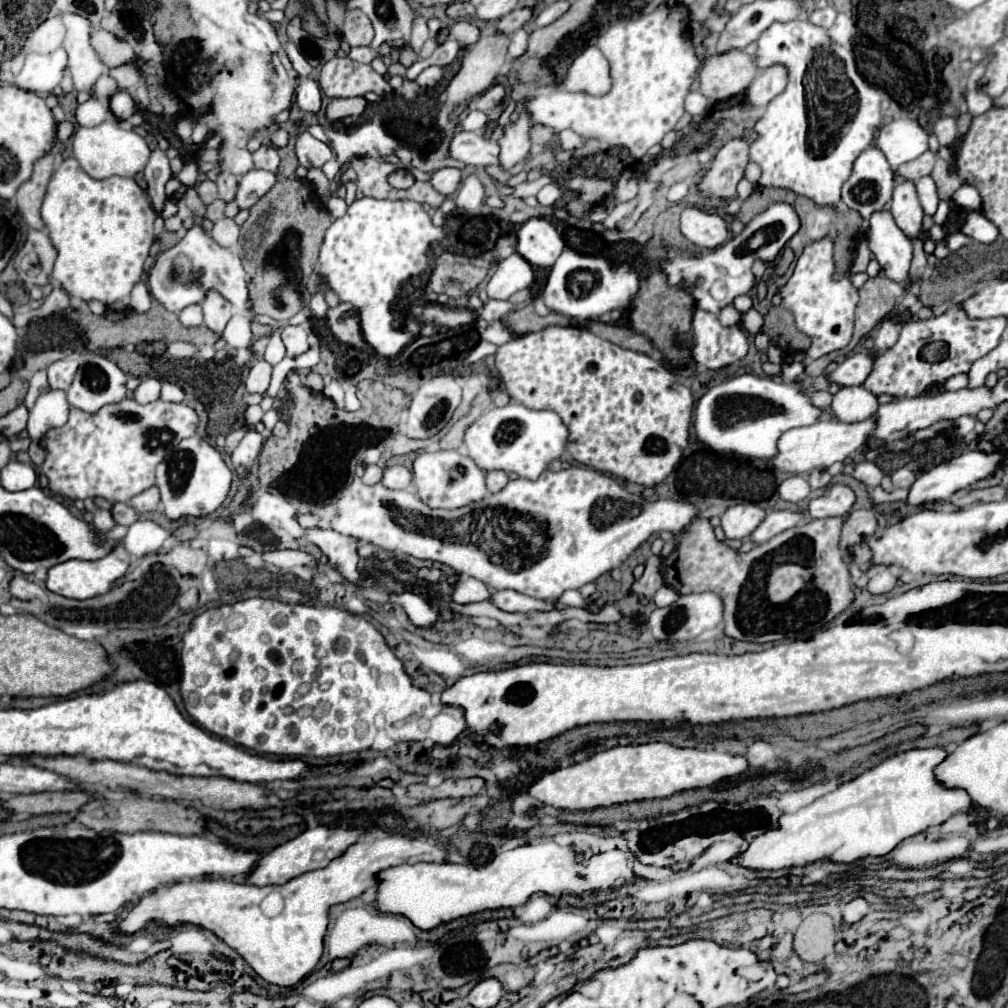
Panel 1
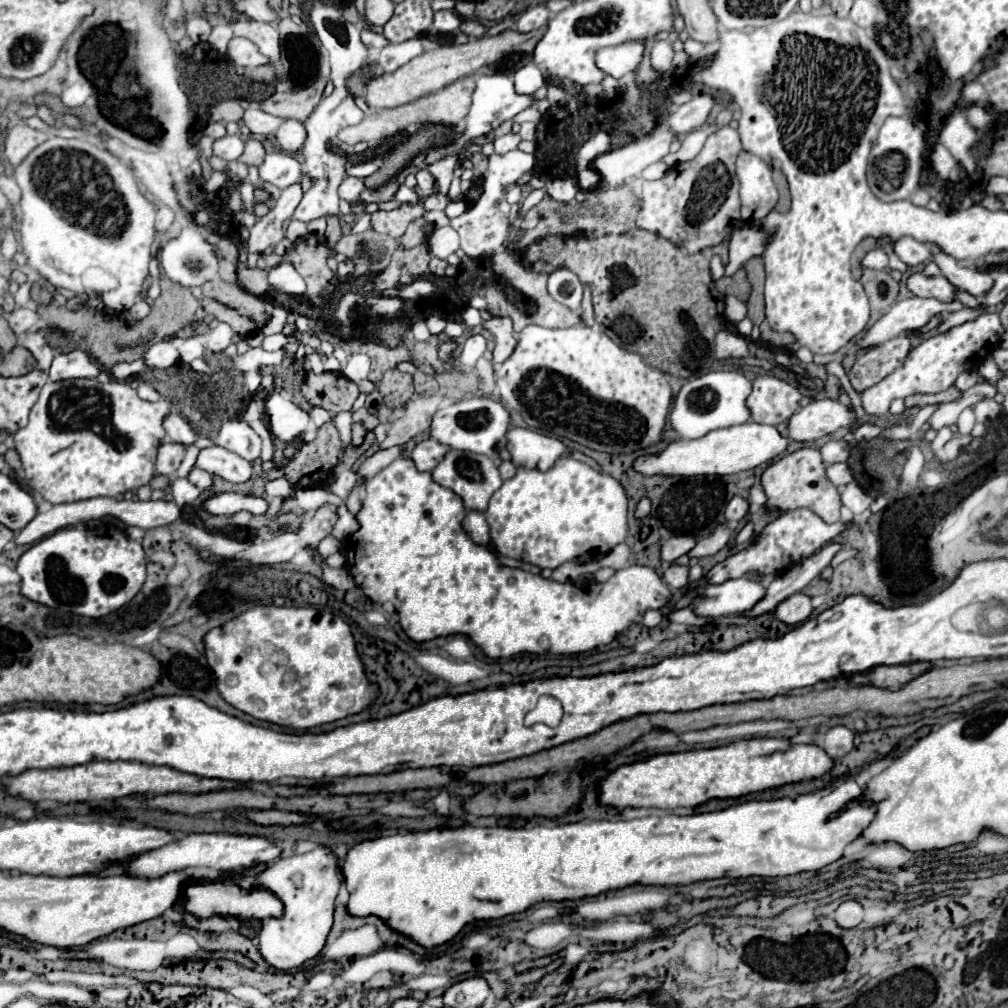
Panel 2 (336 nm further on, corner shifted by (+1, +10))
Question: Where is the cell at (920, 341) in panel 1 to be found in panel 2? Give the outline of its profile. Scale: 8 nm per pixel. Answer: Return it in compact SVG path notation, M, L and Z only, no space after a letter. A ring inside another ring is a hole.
M982 313L978 319L964 323L960 327L950 329L946 335L932 335L922 345L912 349L900 369L884 377L874 387L866 389L862 393L862 407L866 413L872 415L888 415L888 407L894 399L904 399L914 393L940 393L954 385L956 377L964 371L974 369L980 365L992 351L994 345L1000 345L1000 337L1004 333L1004 327L1000 323L998 313Z

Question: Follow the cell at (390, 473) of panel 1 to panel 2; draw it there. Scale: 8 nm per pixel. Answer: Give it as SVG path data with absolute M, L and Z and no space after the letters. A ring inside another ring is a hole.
M424 439L414 447L410 459L414 461L418 471L432 471L436 463L446 455L446 451L448 447L442 443L436 443L436 439Z

